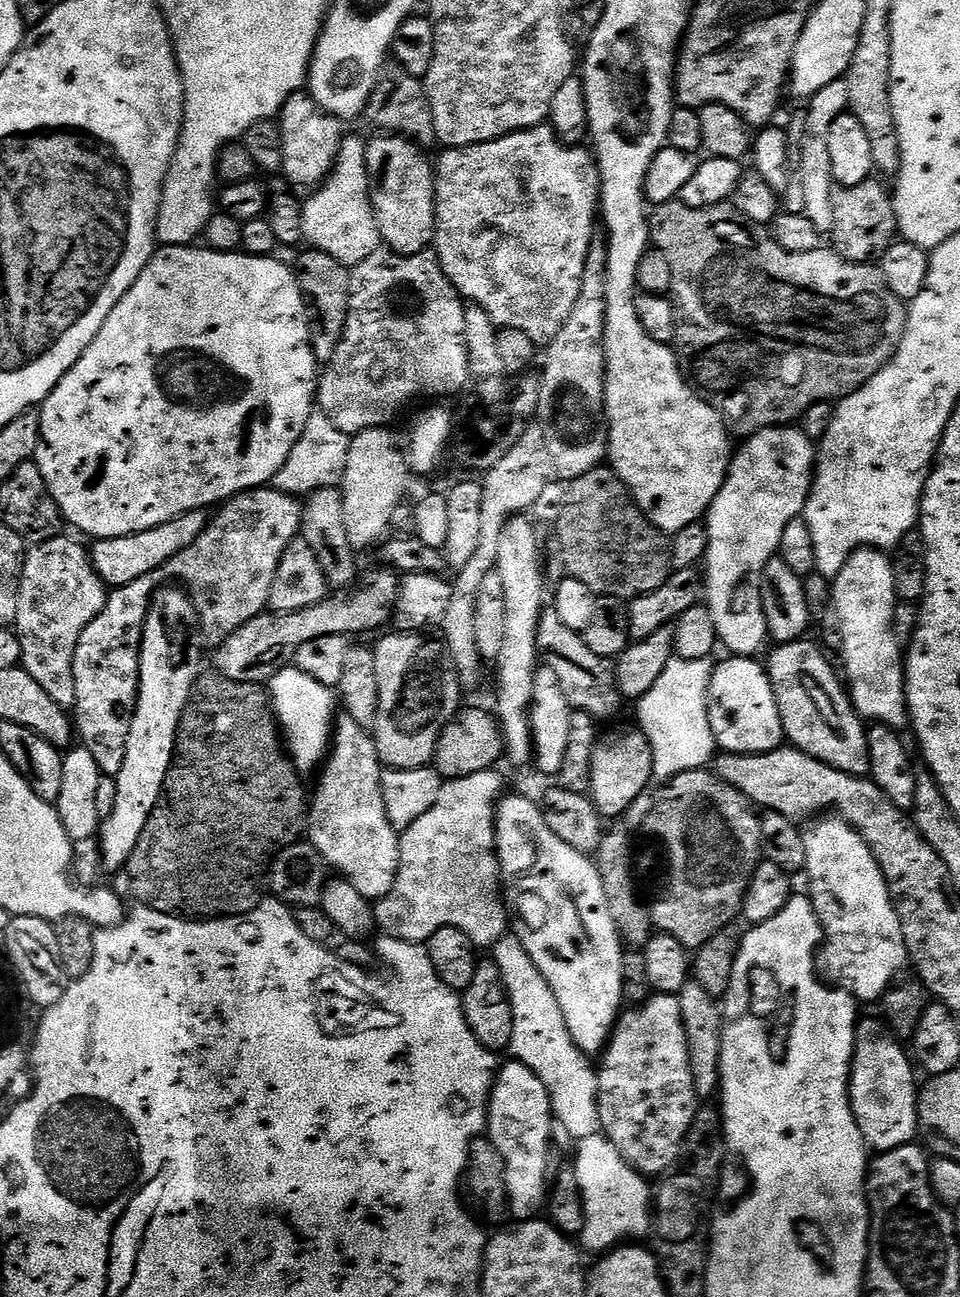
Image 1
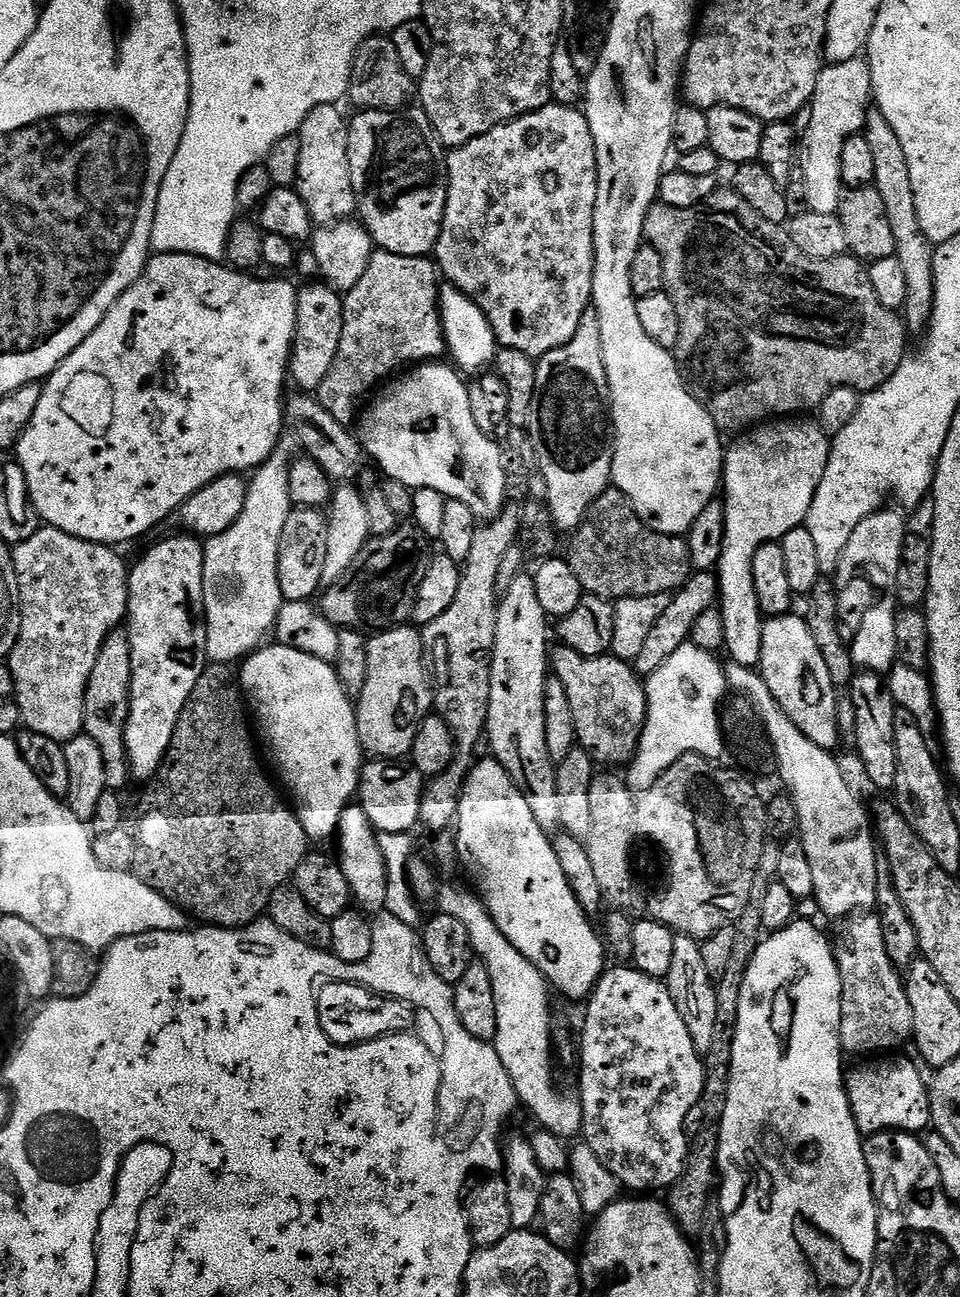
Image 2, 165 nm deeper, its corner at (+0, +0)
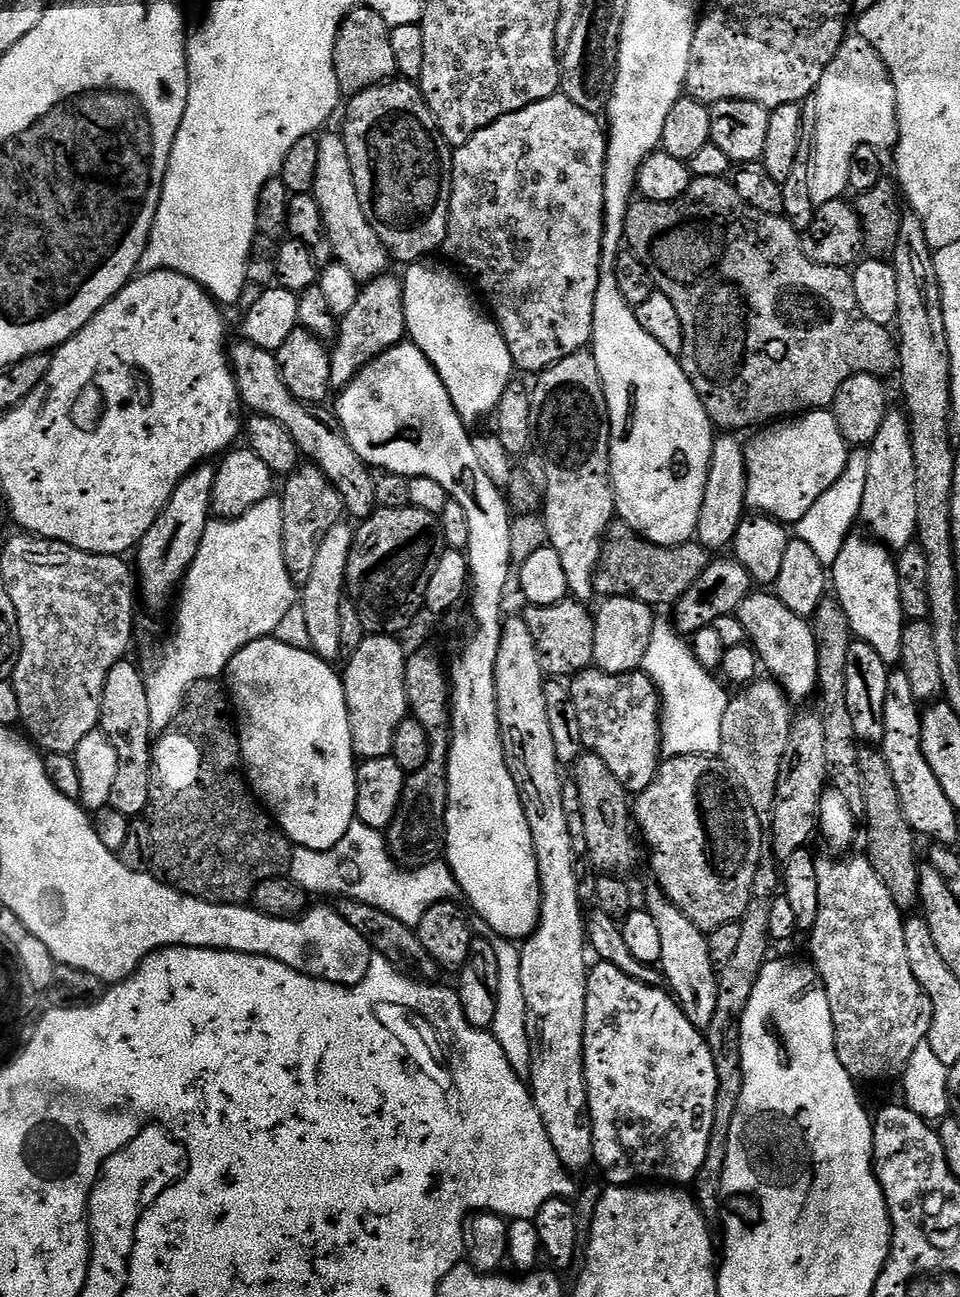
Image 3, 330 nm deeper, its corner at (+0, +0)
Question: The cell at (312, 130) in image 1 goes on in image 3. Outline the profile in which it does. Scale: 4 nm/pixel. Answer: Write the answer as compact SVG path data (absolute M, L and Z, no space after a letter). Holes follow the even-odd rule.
M339 131L327 132L318 139L318 170L314 173L311 193L318 202L318 210L322 210L322 222L326 226L335 259L352 271L356 281L375 280L389 271L388 249L378 238L374 226L370 226L362 210L362 202L358 202L358 190L354 190L354 174L350 170L343 135Z

